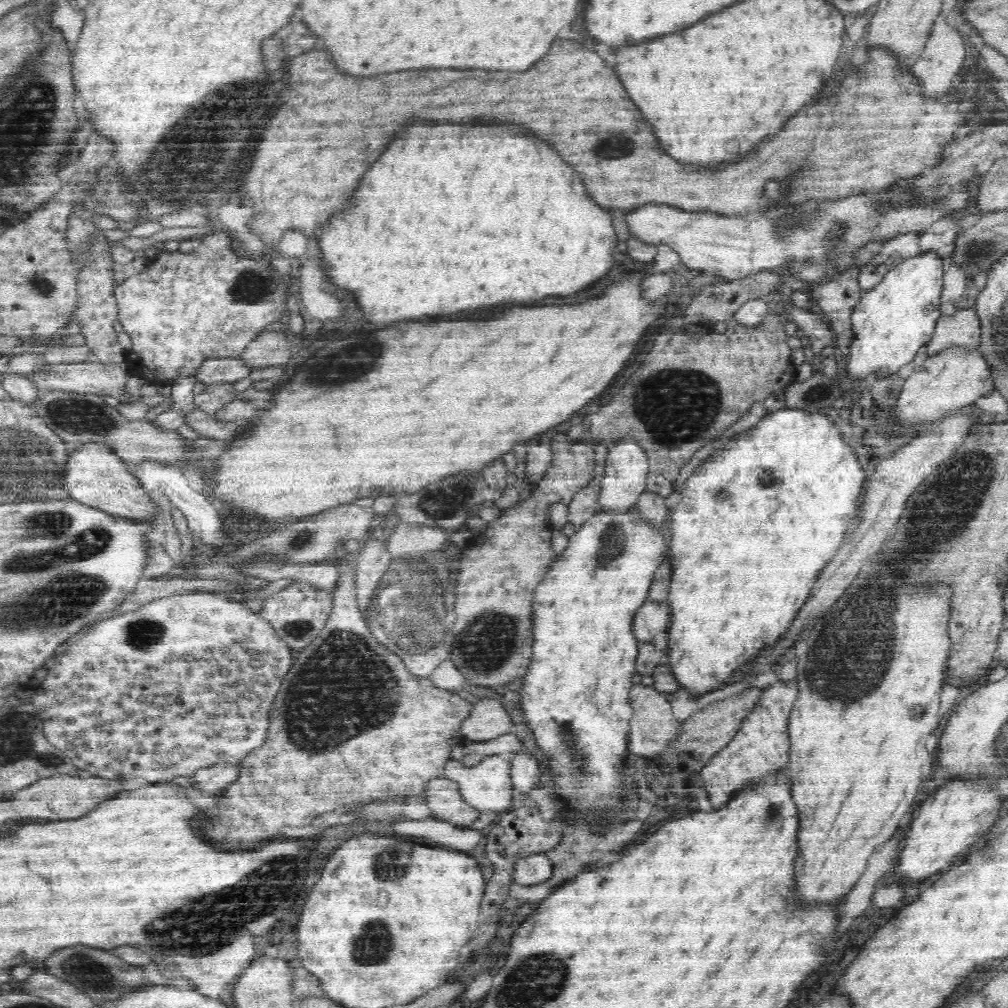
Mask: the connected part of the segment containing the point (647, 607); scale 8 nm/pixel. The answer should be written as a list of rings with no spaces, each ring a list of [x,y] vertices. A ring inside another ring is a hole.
[[[646,599],[633,618],[632,630],[636,638],[640,641],[650,641],[659,632],[667,631],[670,607],[666,599],[663,601]]]

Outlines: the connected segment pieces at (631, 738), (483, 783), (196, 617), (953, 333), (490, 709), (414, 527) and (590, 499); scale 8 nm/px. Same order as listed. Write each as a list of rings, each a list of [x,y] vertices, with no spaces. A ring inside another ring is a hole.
[[[642,683],[632,684],[629,690],[629,705],[632,714],[629,720],[627,746],[637,755],[644,758],[658,754],[664,748],[665,742],[673,736],[679,721],[675,718],[670,701],[657,691],[654,686]]]
[[[513,754],[486,755],[476,766],[468,766],[466,763],[451,759],[444,767],[444,777],[452,781],[458,781],[464,797],[472,806],[480,811],[492,810],[494,812],[506,812],[512,806],[514,792],[512,782]]]
[[[190,592],[190,594],[174,594],[166,598],[158,598],[147,602],[144,606],[116,614],[114,618],[102,620],[94,626],[94,630],[78,640],[66,654],[62,654],[56,664],[50,668],[46,680],[42,682],[42,690],[36,690],[34,704],[40,710],[44,733],[52,745],[62,750],[81,770],[88,770],[90,774],[106,779],[135,779],[144,778],[145,783],[158,783],[160,781],[172,781],[176,777],[194,776],[194,772],[202,766],[214,764],[214,762],[236,762],[238,756],[244,756],[244,752],[250,752],[268,740],[268,730],[272,720],[269,719],[270,711],[275,704],[275,698],[280,692],[282,682],[290,672],[296,652],[288,645],[287,641],[280,637],[274,625],[260,615],[258,611],[251,610],[246,602],[232,600],[222,594],[210,594],[210,592]]]
[[[966,306],[956,309],[950,316],[939,316],[926,349],[931,355],[949,345],[979,347],[981,337],[982,327],[978,313],[972,306]]]
[[[484,698],[474,703],[470,718],[462,724],[462,734],[469,741],[484,743],[512,733],[512,728],[514,720],[508,710],[498,700]]]
[[[398,520],[388,534],[387,552],[397,561],[416,558],[422,552],[440,551],[448,543],[448,534],[442,528],[418,522]]]
[[[592,480],[571,498],[568,505],[568,520],[577,529],[589,516],[600,509],[600,483]]]

